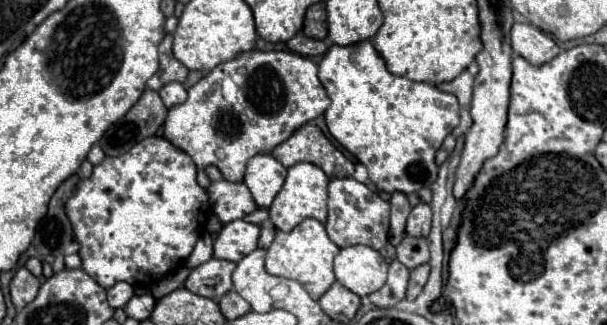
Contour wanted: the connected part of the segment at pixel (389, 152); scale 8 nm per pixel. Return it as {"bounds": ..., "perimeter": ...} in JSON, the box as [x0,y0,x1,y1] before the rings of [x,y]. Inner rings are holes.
{"bounds":[318,41,460,195],"perimeter":[[[360,41],[346,47],[330,45],[318,67],[318,77],[330,97],[330,107],[326,109],[326,125],[330,135],[358,157],[358,161],[368,169],[370,181],[376,189],[388,193],[402,191],[408,195],[420,191],[422,187],[430,187],[436,181],[438,165],[434,163],[434,155],[444,137],[450,135],[460,123],[460,105],[452,93],[446,93],[430,83],[418,83],[390,73],[372,41]]]}

